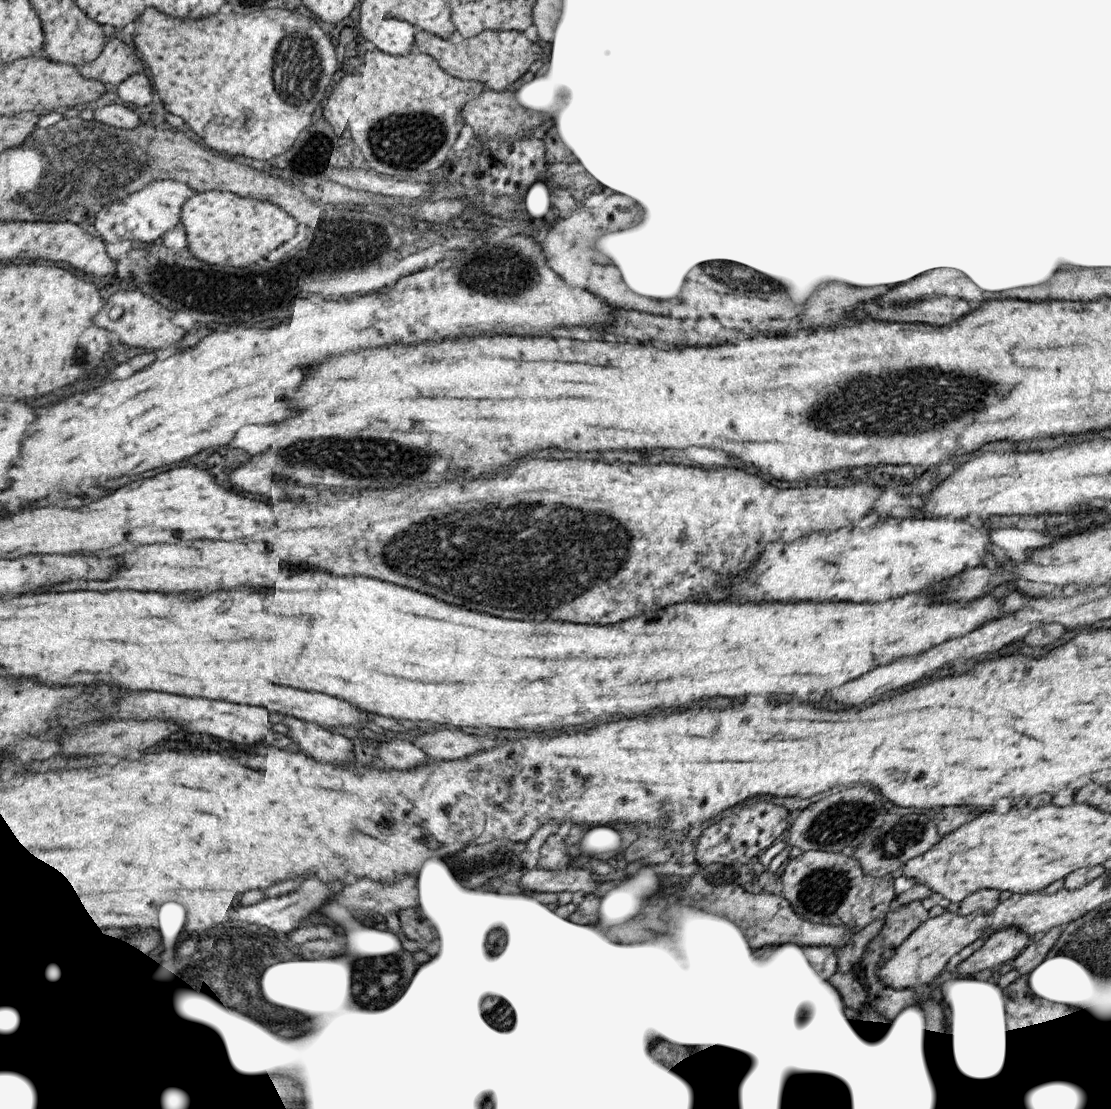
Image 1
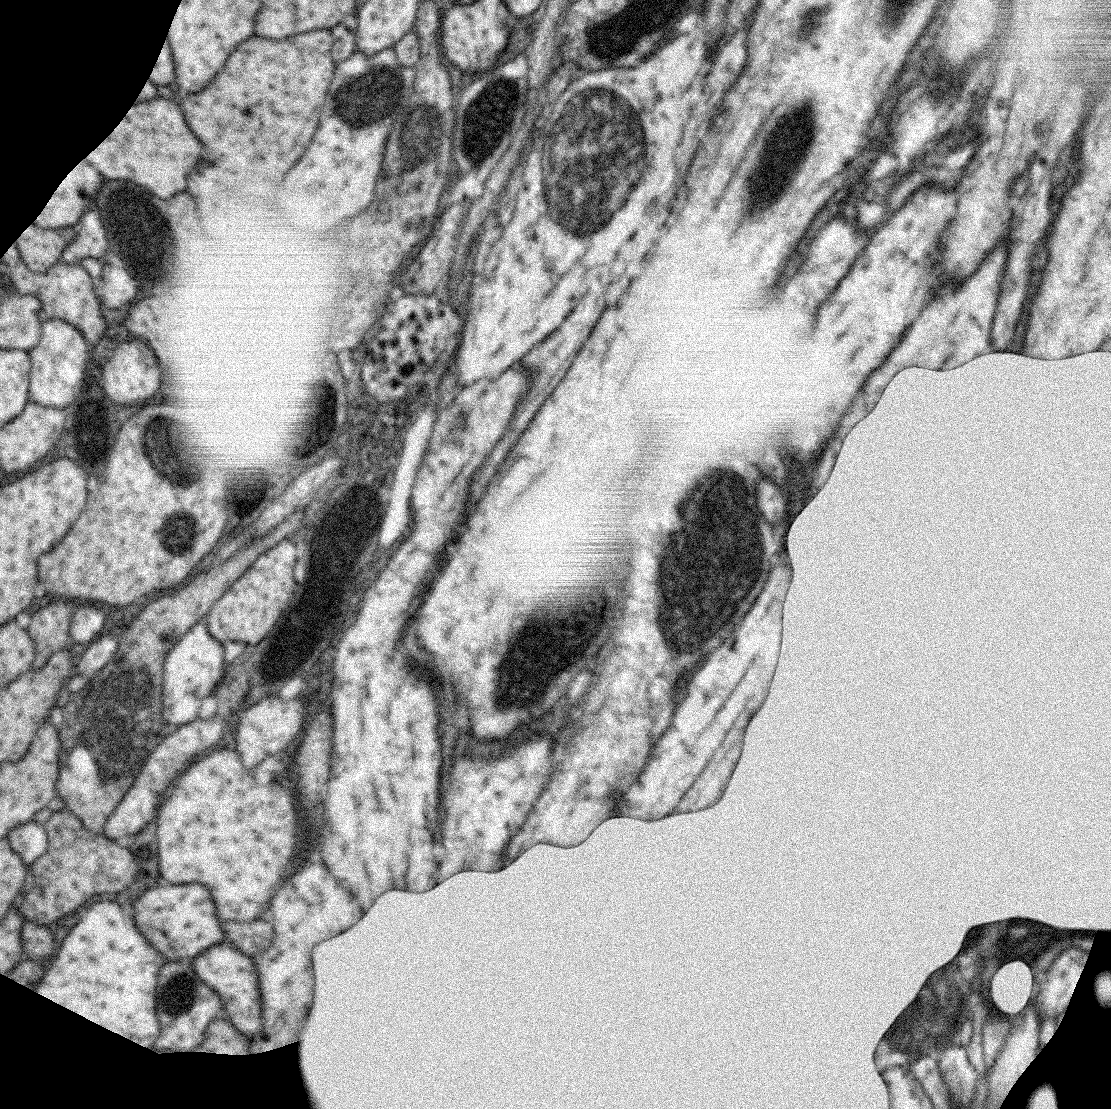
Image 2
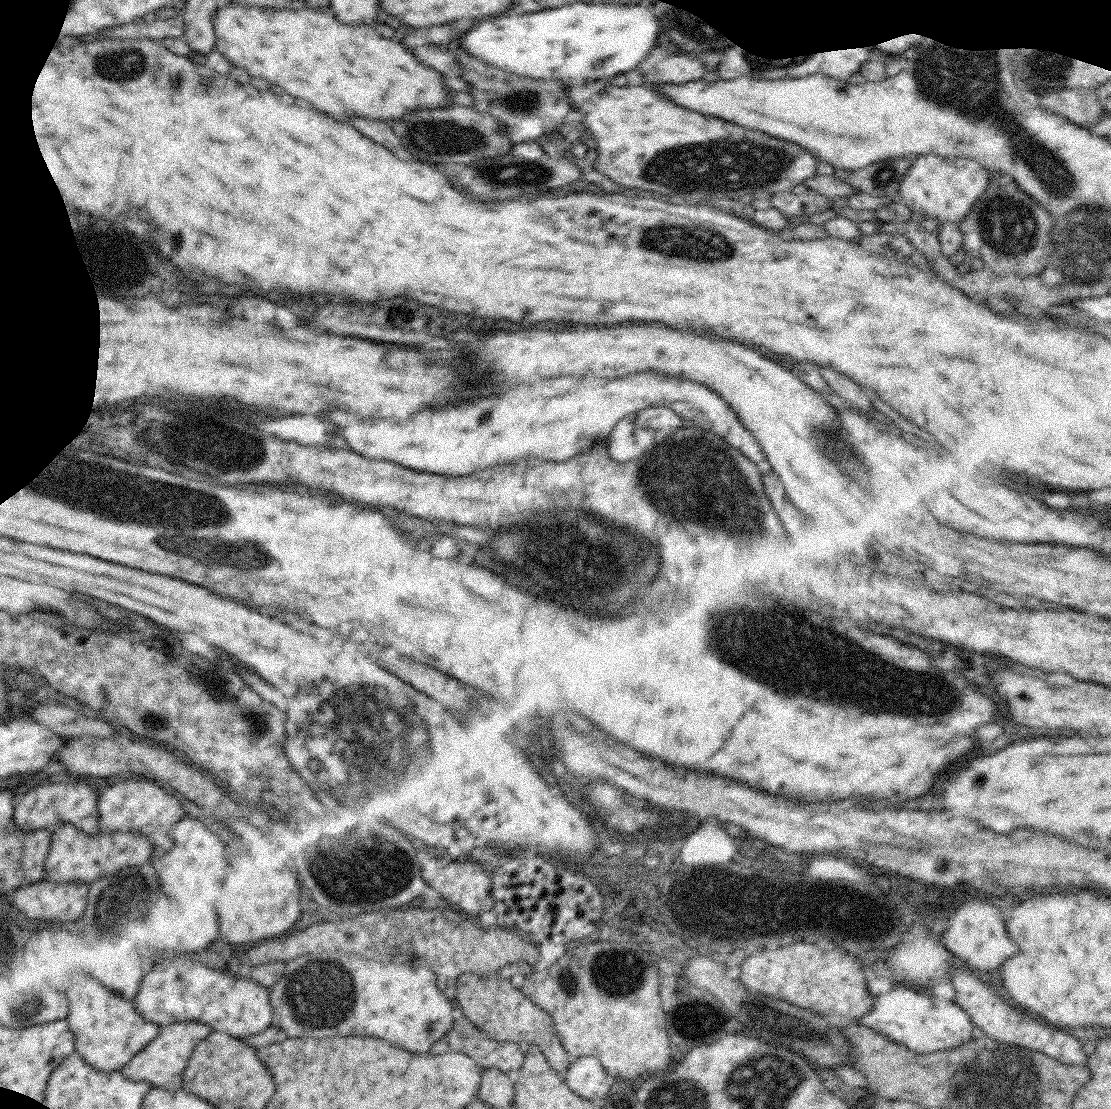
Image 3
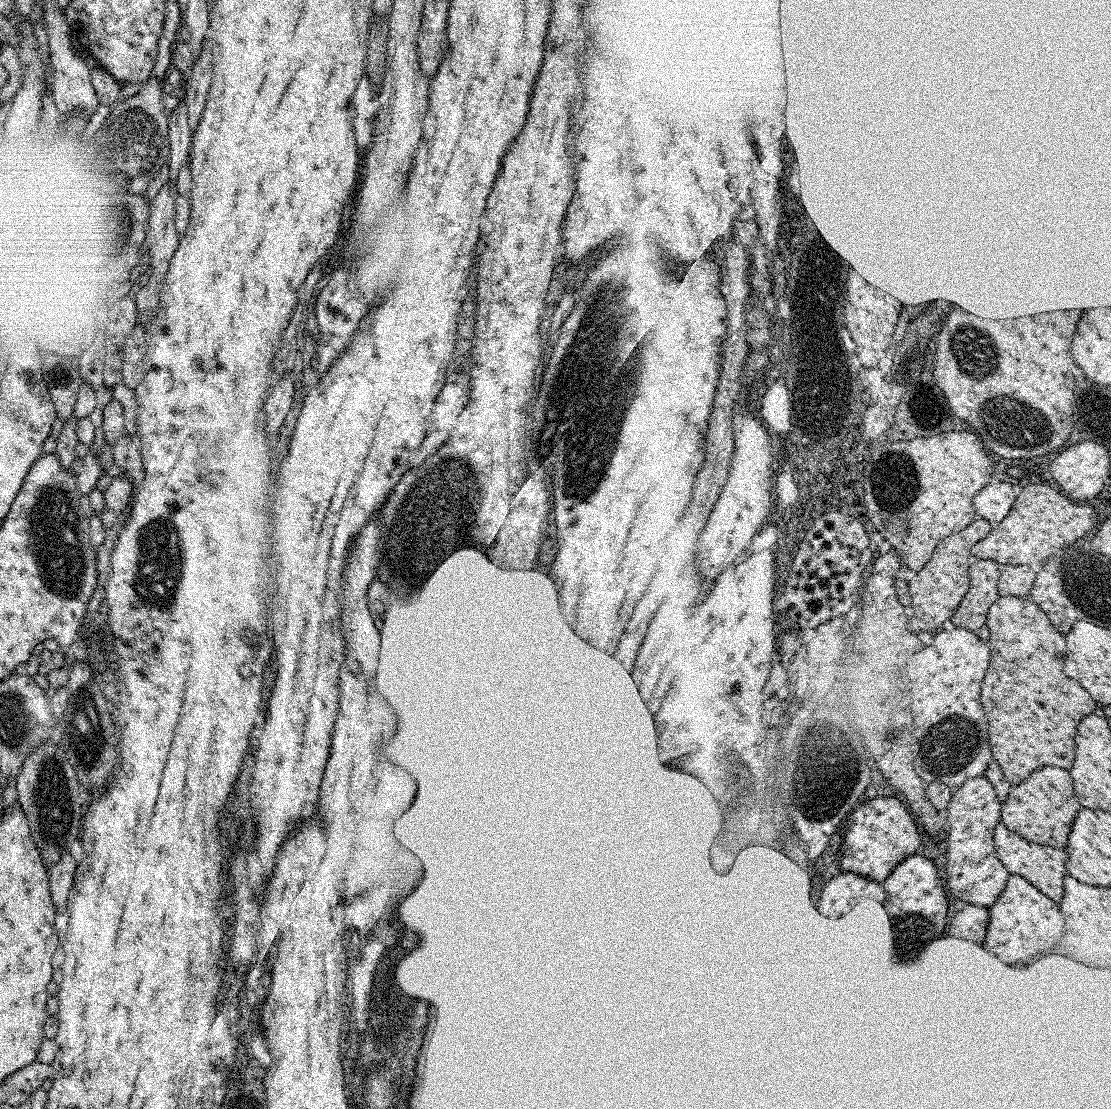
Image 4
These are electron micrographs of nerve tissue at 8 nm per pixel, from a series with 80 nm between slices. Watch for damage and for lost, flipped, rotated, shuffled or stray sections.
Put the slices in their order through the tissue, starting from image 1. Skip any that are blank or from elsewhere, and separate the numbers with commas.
1, 2, 4, 3

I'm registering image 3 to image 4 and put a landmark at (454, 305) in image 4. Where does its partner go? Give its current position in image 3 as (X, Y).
(934, 565)

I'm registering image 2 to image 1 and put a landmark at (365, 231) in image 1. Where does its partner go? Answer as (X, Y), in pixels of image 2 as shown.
(347, 507)

